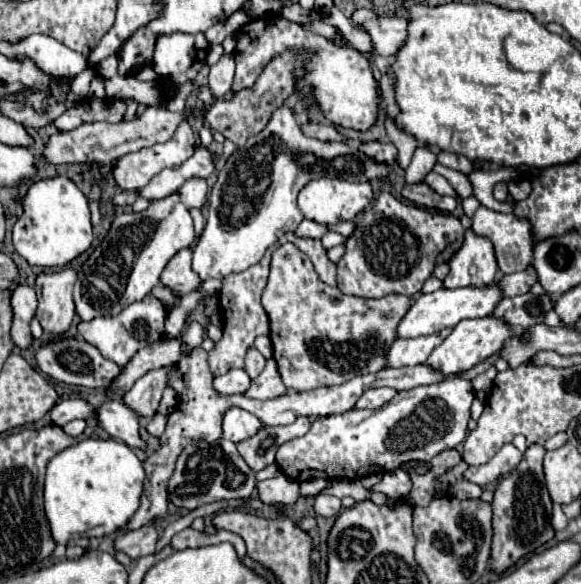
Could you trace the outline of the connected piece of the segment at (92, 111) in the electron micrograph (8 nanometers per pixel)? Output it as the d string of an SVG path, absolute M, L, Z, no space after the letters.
M83 98L81 102L77 102L77 106L65 110L65 114L57 116L53 120L53 124L61 130L73 130L83 122L89 120L105 120L109 123L121 122L127 104L123 100L116 100L115 98L103 98L103 100L95 100L95 98Z

